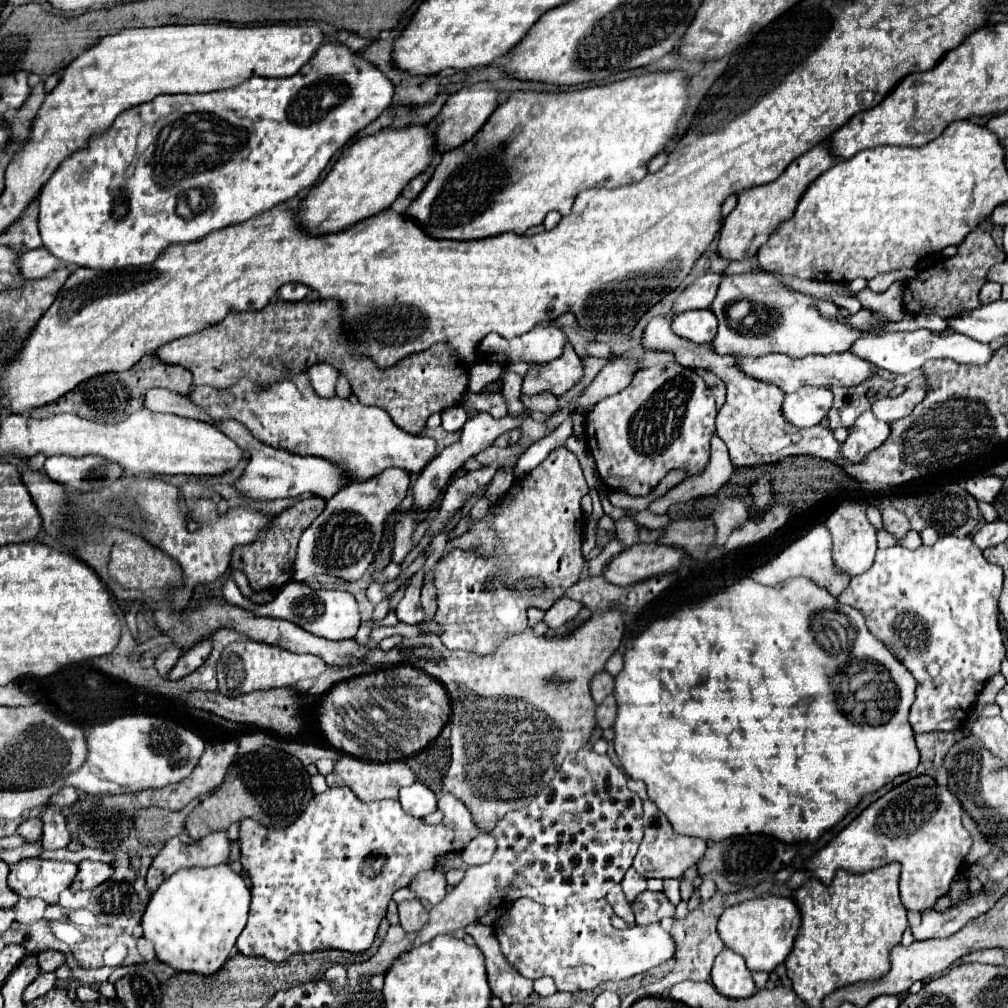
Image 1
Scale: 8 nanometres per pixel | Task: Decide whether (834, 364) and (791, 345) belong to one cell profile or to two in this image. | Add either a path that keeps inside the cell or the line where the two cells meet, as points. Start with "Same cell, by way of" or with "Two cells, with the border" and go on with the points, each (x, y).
Two cells, with the border (734, 357), (761, 357), (768, 353), (783, 353), (790, 357), (802, 358), (811, 354), (829, 355), (845, 353), (850, 350)

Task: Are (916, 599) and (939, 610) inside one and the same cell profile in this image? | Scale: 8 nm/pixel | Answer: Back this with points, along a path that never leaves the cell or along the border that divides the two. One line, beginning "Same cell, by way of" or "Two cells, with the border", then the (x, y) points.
Same cell, by way of (925, 611)

